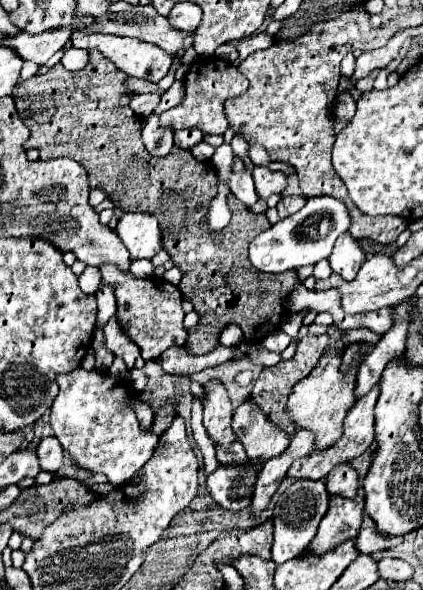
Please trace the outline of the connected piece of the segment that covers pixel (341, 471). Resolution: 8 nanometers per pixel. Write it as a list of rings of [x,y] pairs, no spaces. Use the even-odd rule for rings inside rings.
[[[347,463],[347,465],[337,465],[329,477],[325,477],[325,487],[329,495],[341,495],[347,499],[353,499],[357,495],[357,471]]]

